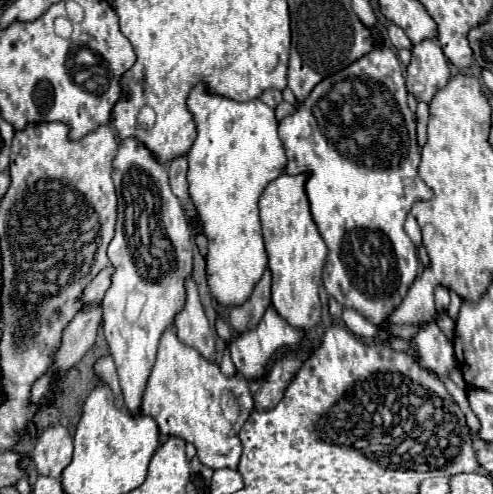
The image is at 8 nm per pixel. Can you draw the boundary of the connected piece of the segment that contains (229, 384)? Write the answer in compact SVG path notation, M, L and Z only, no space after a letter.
M165 330L157 350L157 362L143 396L143 416L155 418L161 434L183 438L197 448L197 458L211 470L237 468L241 456L239 430L253 410L245 376L225 376L219 366L205 360L197 350L181 344L175 330Z

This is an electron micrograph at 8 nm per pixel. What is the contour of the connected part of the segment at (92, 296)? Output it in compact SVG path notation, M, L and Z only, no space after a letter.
M107 266L107 268L103 268L103 270L91 280L91 284L85 288L85 294L83 294L85 306L103 300L105 292L107 292L109 286L111 286L111 274L113 274L113 270L115 270L113 266Z

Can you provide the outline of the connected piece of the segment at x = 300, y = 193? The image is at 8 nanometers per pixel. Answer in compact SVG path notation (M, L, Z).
M281 174L265 188L265 192L259 198L263 240L269 258L269 270L273 274L273 286L271 286L273 308L293 328L301 330L313 328L321 320L319 286L327 256L327 246L309 210L305 180L307 180L305 174L299 176Z

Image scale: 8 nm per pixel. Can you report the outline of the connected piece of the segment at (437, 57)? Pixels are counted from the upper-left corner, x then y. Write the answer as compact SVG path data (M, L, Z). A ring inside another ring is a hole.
M423 40L413 46L413 58L407 66L407 90L417 98L431 102L437 90L445 88L451 70L437 40Z

